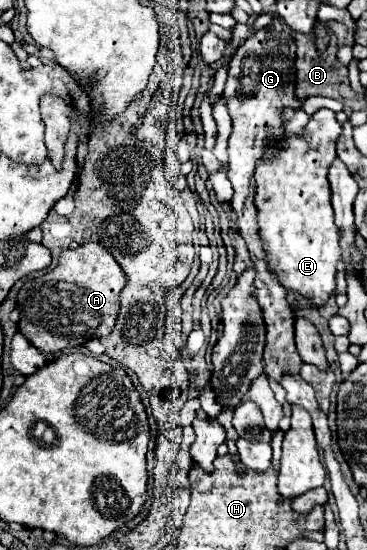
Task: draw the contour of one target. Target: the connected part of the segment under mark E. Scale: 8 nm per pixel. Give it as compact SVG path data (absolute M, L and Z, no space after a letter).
M319 110L311 116L301 138L285 136L283 144L275 148L277 154L271 162L261 162L255 170L257 232L267 268L287 292L311 300L313 308L325 306L335 292L335 266L341 260L339 228L333 222L327 180L329 166L335 160L339 132L341 124L335 120L335 112Z

